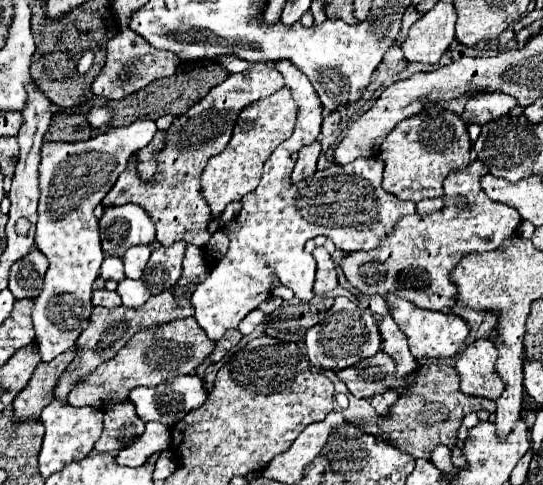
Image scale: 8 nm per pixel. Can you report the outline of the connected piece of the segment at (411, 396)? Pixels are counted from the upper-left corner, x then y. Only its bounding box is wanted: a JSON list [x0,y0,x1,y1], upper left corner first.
[379,364,495,460]

